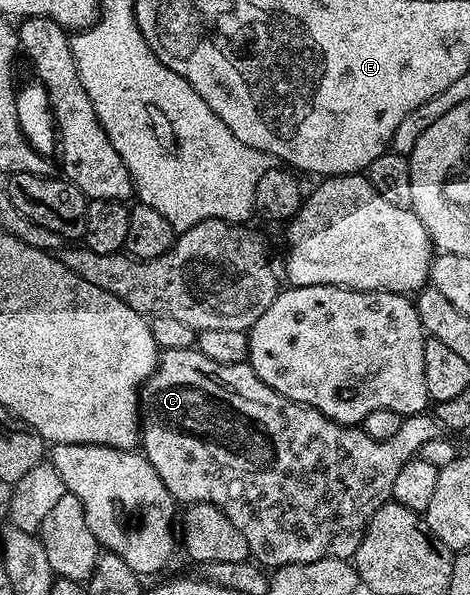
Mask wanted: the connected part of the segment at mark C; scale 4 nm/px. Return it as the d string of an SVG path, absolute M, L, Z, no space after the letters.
M198 347L185 350L162 350L155 371L151 373L151 377L143 383L143 387L139 390L139 411L141 413L141 451L153 466L153 470L157 470L157 474L161 474L161 482L165 482L165 490L169 490L171 499L183 506L188 504L217 506L217 510L221 510L225 514L225 518L229 518L229 522L233 522L233 526L237 526L237 530L241 530L241 534L245 534L245 542L249 546L254 563L267 570L274 570L290 564L317 562L321 558L345 560L354 557L369 518L382 504L391 500L393 482L397 479L401 466L405 466L405 462L416 459L422 444L433 438L444 438L445 436L442 420L431 414L420 414L406 417L401 430L397 430L397 434L393 434L393 438L374 440L372 436L363 431L362 427L341 425L315 408L298 404L277 394L272 388L265 386L265 382L261 382L261 378L257 378L250 363L221 366L221 362L213 362L213 358L205 358L205 354L201 354Z

